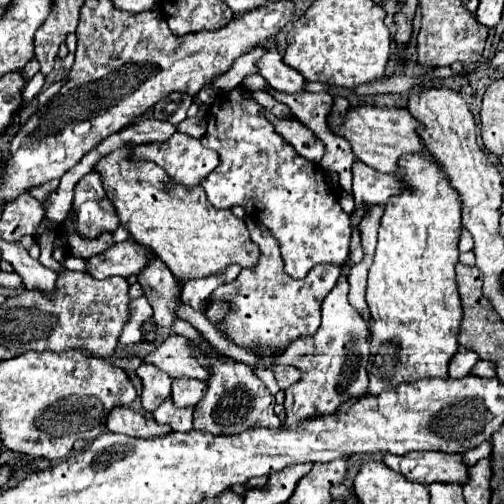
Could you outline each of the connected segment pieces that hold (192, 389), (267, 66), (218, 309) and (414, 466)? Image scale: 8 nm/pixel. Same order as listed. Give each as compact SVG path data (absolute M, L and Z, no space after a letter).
M179 377L179 381L173 379L173 403L175 407L195 407L203 395L207 385L203 381L193 381L189 377Z
M269 47L263 57L257 61L257 73L261 77L265 77L265 81L283 93L299 93L303 89L303 77L291 69L289 65L283 63L281 53L277 51L277 47Z
M211 301L211 305L207 305L207 321L219 321L219 317L223 317L223 313L227 313L227 305L223 305L223 301Z
M427 451L427 453L405 453L403 457L385 453L383 463L401 473L409 481L417 481L421 485L431 483L465 483L469 467L463 463L461 455L447 455L439 451Z

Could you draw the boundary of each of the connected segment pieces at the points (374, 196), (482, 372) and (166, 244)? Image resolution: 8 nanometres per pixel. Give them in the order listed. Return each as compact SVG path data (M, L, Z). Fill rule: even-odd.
M355 161L351 167L353 173L353 196L355 203L373 203L383 205L393 195L399 195L403 185L395 175L379 173L361 161Z
M477 361L475 369L471 369L471 375L495 377L495 365L491 365L491 361Z
M131 147L115 149L101 157L93 171L101 175L103 189L119 213L119 223L139 245L151 249L181 283L221 275L233 263L243 269L257 265L261 251L251 241L245 221L237 219L229 209L221 211L207 205L201 185L195 189L171 185L171 179L159 165L131 161Z

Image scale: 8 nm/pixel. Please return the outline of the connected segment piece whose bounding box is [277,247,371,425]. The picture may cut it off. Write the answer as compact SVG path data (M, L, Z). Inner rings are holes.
M355 247L349 253L347 263L341 267L341 277L335 289L323 299L321 305L321 327L311 337L299 337L287 353L279 355L279 363L293 365L301 371L301 379L291 385L285 393L285 409L287 409L287 425L295 425L313 415L335 413L343 403L351 397L363 397L367 393L369 377L367 377L367 357L369 357L369 323L361 317L359 311L349 303L349 283L347 271L363 259L363 247Z

